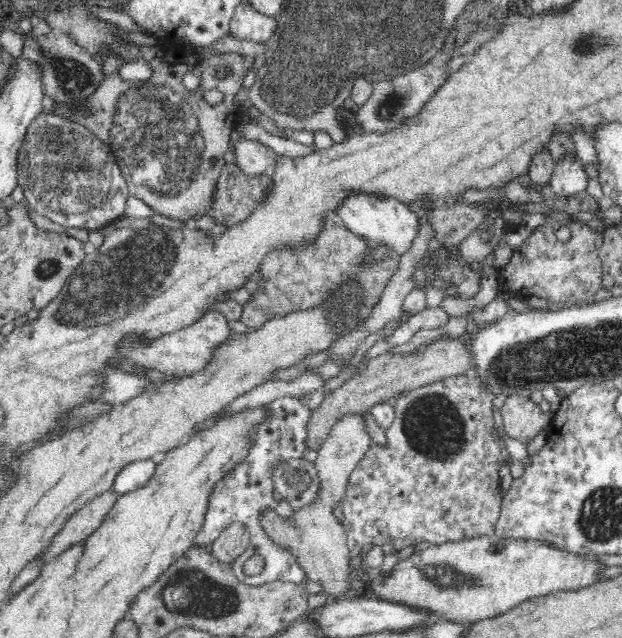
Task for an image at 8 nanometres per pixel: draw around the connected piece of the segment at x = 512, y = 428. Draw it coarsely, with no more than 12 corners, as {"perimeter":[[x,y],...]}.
{"perimeter":[[521,396],[504,399],[506,434],[522,442],[546,429],[553,416]]}

